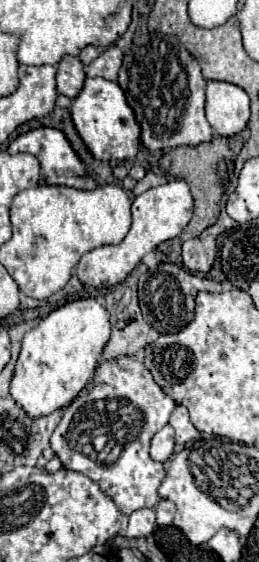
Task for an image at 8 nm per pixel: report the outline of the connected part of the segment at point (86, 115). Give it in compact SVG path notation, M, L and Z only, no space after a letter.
M88 76L82 92L74 98L68 110L74 128L78 130L82 142L96 160L124 162L124 160L134 160L136 154L140 152L140 124L136 122L136 116L128 106L124 90L118 86L118 82Z

